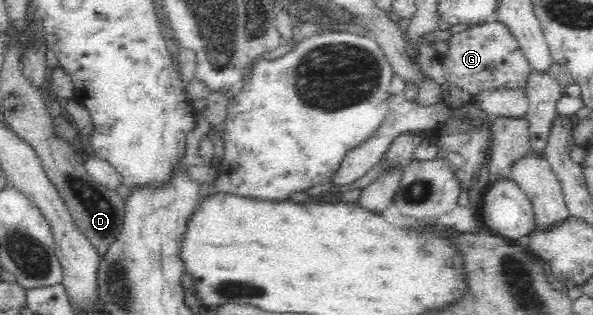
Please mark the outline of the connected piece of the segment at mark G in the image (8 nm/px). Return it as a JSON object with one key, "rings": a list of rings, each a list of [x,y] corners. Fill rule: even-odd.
{"rings":[[[492,18],[475,24],[467,30],[455,33],[448,42],[451,42],[451,46],[443,57],[445,79],[463,87],[470,94],[492,87],[523,87],[522,83],[532,71],[505,21]]]}

